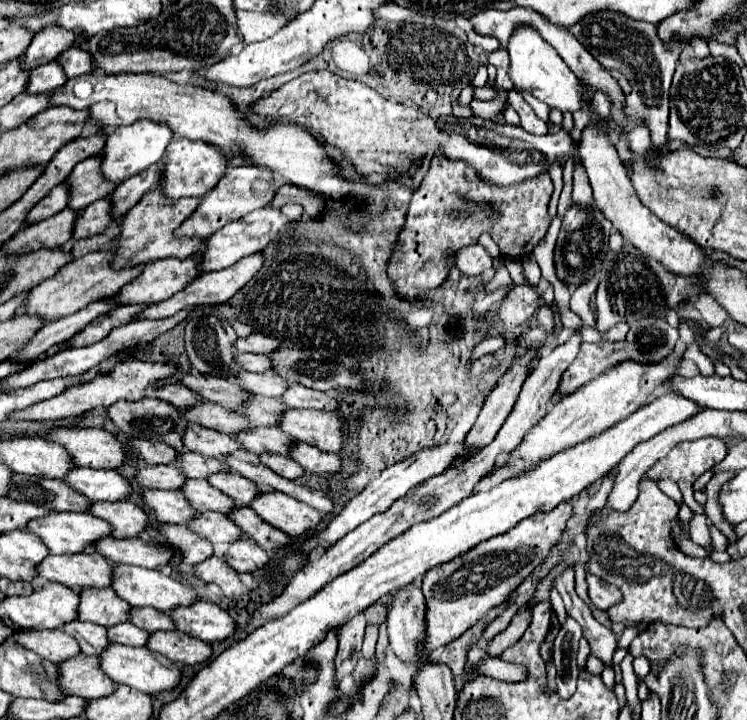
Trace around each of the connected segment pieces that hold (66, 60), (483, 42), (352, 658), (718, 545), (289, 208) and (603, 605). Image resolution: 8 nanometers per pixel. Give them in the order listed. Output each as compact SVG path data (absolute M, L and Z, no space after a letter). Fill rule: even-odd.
M68 48L58 56L58 62L68 78L92 72L92 58L86 48Z
M470 30L470 34L468 34L468 38L474 42L474 44L478 44L478 46L482 46L482 50L486 50L488 54L490 52L494 52L494 50L498 50L500 48L500 42L496 40L496 38L492 38L492 36L480 36L480 34L476 34L476 32L472 32Z
M358 612L354 618L350 618L346 624L340 626L338 654L336 654L336 678L338 680L350 674L356 666L360 658L362 640L364 640L364 628L366 628L364 612Z
M710 524L710 546L714 550L726 550L726 546L728 546L728 538L712 524Z
M286 204L280 208L280 212L288 218L288 222L294 222L294 224L304 222L304 208L298 204Z
M586 574L586 584L588 584L588 596L598 610L608 610L612 604L620 602L620 592L612 584L602 582L592 574Z

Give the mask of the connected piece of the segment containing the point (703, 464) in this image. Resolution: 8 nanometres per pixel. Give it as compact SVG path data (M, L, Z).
M702 438L702 440L692 440L692 442L682 442L678 446L672 448L672 452L668 452L668 456L660 458L648 472L646 476L652 480L660 480L660 478L672 478L674 482L678 482L682 494L684 494L684 502L686 506L690 506L690 510L694 514L704 514L702 504L698 504L692 496L692 484L698 476L702 476L706 470L710 470L714 464L718 464L728 452L728 446L724 440L720 438Z

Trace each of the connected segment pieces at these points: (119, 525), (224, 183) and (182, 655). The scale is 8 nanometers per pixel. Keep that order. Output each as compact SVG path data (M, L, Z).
M96 500L90 504L88 512L106 520L112 526L114 538L138 536L142 528L146 528L148 524L148 514L140 506L126 500L118 500L118 502Z
M264 166L228 168L226 174L220 178L220 182L200 198L198 208L192 212L192 216L188 216L188 220L182 222L180 228L176 228L174 234L206 240L212 232L220 230L222 226L226 226L234 220L240 220L244 214L248 214L252 210L264 208L268 204L268 200L272 200L274 194L276 194L276 184L274 184L274 176L268 172L268 168L264 168Z
M158 630L148 636L146 648L152 652L158 652L162 656L168 656L178 666L196 666L210 658L212 648L210 644L196 640L184 632L178 630Z

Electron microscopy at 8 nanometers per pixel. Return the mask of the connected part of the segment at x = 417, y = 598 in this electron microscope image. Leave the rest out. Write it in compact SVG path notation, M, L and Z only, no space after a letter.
M420 586L398 590L388 606L388 636L394 654L406 664L418 664L416 640L424 630L424 596Z

